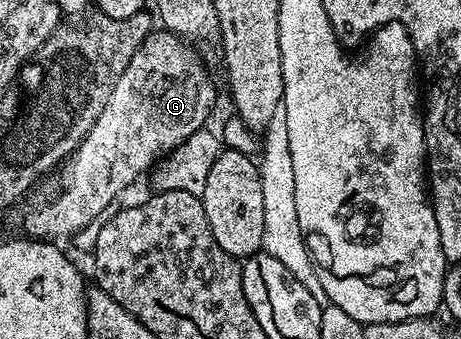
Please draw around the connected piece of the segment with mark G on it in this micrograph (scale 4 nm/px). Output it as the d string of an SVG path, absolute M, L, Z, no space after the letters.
M155 29L145 38L143 45L139 45L135 57L131 57L127 69L117 79L109 103L103 105L103 113L99 113L85 140L64 164L65 180L61 183L61 192L46 207L26 213L26 236L42 241L68 240L89 223L104 216L114 206L113 198L120 191L127 190L146 170L145 175L157 163L155 161L161 154L164 156L174 152L185 139L209 123L209 114L217 103L217 87L212 77L205 72L203 64L185 59L185 48L186 41L166 29Z

